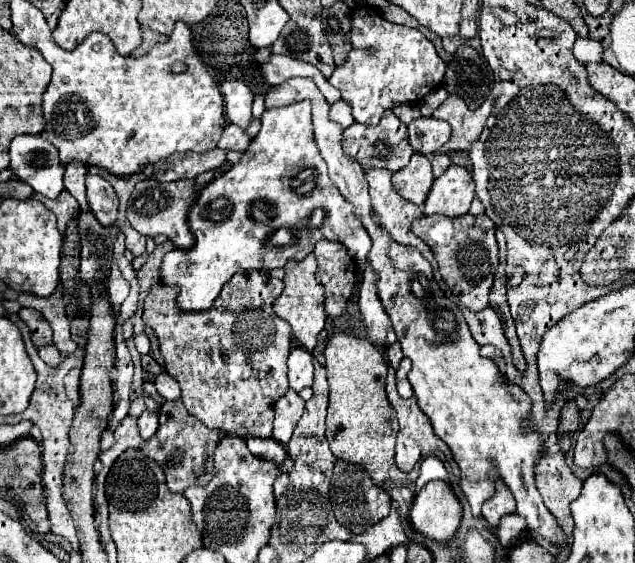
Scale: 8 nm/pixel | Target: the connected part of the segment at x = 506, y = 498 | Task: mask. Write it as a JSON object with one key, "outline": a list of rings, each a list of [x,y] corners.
{"outline":[[[497,480],[497,488],[495,494],[483,504],[483,518],[489,522],[489,526],[497,526],[499,520],[507,514],[515,512],[515,500],[513,494],[509,492],[509,488],[505,488],[505,484],[501,480]]]}

